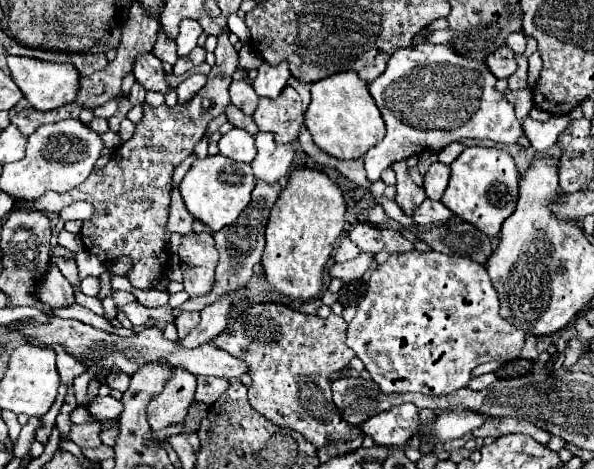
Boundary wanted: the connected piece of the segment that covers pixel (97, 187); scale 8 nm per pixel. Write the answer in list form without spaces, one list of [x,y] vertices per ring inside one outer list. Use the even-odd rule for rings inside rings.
[[[223,30],[217,36],[217,48],[215,48],[215,58],[217,64],[211,68],[207,84],[199,90],[199,94],[195,96],[195,100],[187,102],[187,106],[175,106],[175,108],[167,108],[165,104],[161,104],[159,108],[151,108],[147,104],[143,104],[145,108],[145,116],[143,122],[137,124],[135,128],[135,136],[131,140],[127,140],[125,144],[117,146],[111,154],[109,164],[103,170],[95,170],[83,184],[79,184],[77,188],[65,192],[65,194],[57,194],[57,192],[47,192],[43,200],[35,200],[35,202],[21,202],[19,208],[41,208],[45,212],[60,212],[66,206],[75,200],[85,200],[91,202],[95,206],[95,214],[91,220],[85,220],[83,228],[81,228],[81,240],[85,246],[89,246],[87,250],[91,254],[95,254],[101,260],[117,260],[119,256],[129,256],[133,260],[133,270],[129,272],[129,282],[135,288],[147,290],[151,280],[157,276],[163,276],[165,272],[165,262],[169,262],[169,254],[165,252],[165,224],[167,224],[167,216],[169,216],[169,192],[171,192],[171,176],[175,172],[175,168],[193,152],[195,144],[205,136],[207,124],[209,120],[213,120],[215,116],[223,114],[223,106],[229,104],[229,84],[231,84],[231,76],[237,70],[237,50],[233,48],[233,44],[229,42],[229,30]]]

